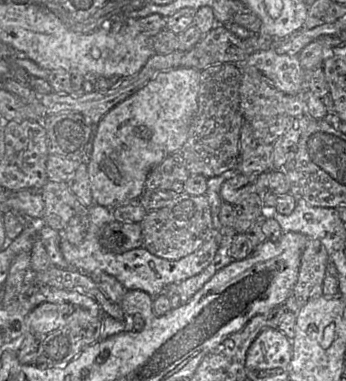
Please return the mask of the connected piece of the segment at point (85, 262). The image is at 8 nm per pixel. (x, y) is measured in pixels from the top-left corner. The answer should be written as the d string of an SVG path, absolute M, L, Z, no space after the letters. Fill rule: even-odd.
M227 171L219 176L207 179L205 196L207 197L210 206L214 229L212 230L210 237L199 249L179 260L167 260L157 257L147 251L143 246L122 254L107 252L100 244L100 230L105 224L114 221L114 217L112 209L100 205L92 205L88 208L89 227L83 241L79 245L71 245L64 235L61 235L60 249L63 257L79 272L91 274L93 272L103 271L115 277L125 289L140 290L155 297L161 294L164 287L168 284L179 284L180 282L199 274L214 259L222 238L222 233L219 230L222 230L224 227L219 220L219 212L223 203L220 197L220 188L230 177L232 177L232 172Z

